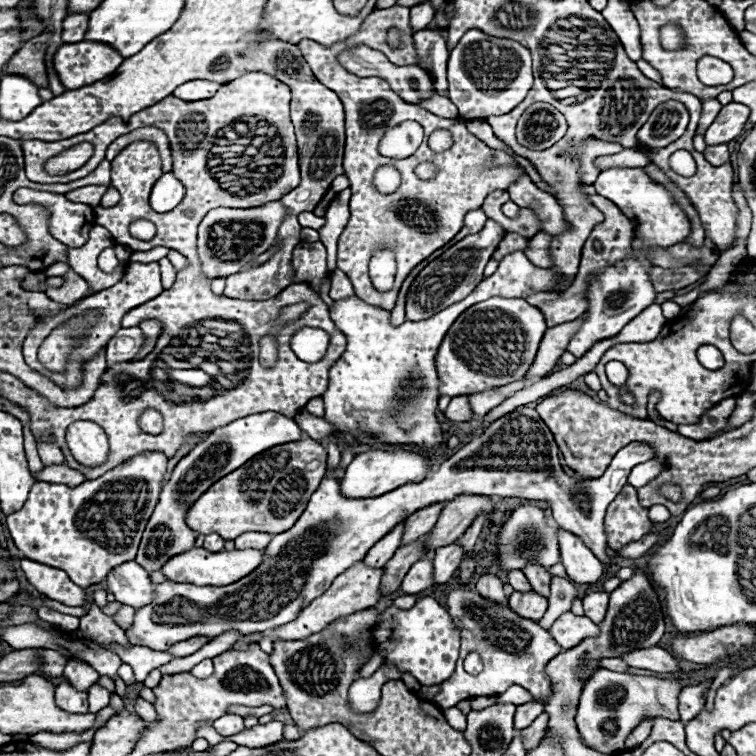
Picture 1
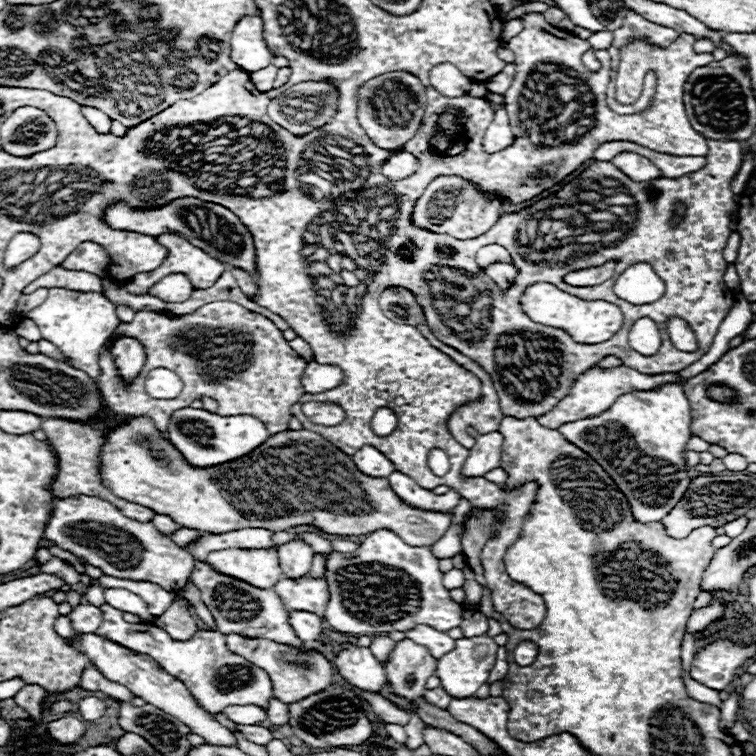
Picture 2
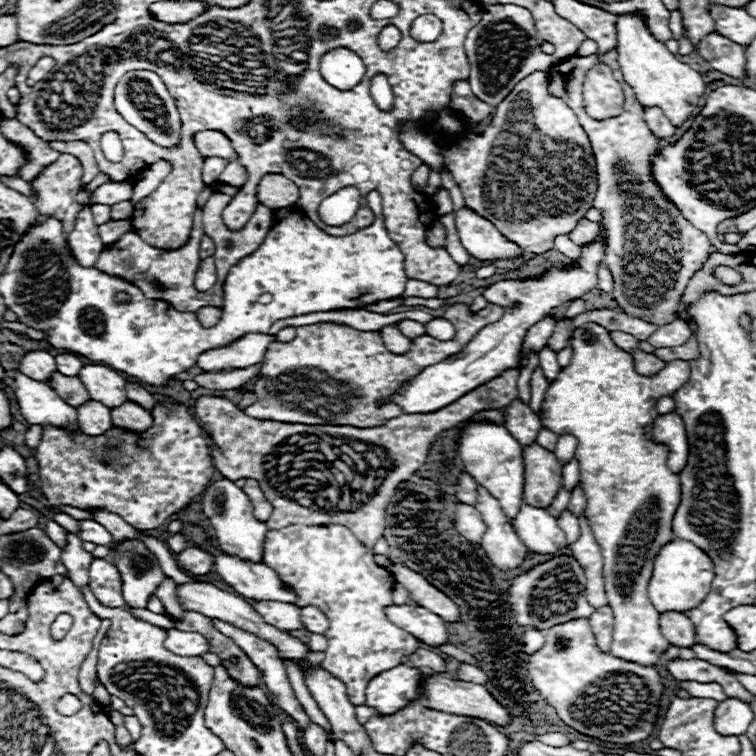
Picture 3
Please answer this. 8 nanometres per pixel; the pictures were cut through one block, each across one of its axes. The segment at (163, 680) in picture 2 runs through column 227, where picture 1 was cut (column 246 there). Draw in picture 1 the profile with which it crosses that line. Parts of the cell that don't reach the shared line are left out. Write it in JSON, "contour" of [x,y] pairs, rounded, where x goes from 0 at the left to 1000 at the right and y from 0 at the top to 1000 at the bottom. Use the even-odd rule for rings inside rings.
{"contour":[[[354,955],[354,958],[339,958],[333,963],[323,963],[320,968],[304,974],[302,979],[304,981],[312,981],[315,987],[328,987],[328,989],[347,989],[347,987],[354,987],[354,984],[362,984],[362,981],[370,981],[376,974],[373,974],[373,963],[376,958],[373,955]]]}

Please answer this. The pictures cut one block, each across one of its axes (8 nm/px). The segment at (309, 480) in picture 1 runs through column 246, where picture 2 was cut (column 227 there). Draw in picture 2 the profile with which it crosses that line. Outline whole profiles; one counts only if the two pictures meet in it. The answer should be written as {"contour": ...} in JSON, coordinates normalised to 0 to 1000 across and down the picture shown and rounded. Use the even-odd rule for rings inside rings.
{"contour":[[[175,553],[167,561],[156,561],[146,569],[140,587],[132,595],[132,632],[146,651],[188,667],[206,680],[225,683],[233,693],[243,698],[257,698],[267,704],[304,704],[304,698],[352,698],[352,701],[378,701],[394,693],[413,693],[431,706],[476,709],[489,706],[497,698],[516,698],[526,704],[537,720],[574,720],[595,696],[598,680],[585,677],[558,677],[532,667],[519,651],[511,632],[481,630],[466,611],[463,603],[442,593],[426,577],[410,569],[376,569],[357,577],[331,601],[304,608],[299,614],[278,619],[257,619],[243,608],[243,603],[209,571],[198,553]]]}

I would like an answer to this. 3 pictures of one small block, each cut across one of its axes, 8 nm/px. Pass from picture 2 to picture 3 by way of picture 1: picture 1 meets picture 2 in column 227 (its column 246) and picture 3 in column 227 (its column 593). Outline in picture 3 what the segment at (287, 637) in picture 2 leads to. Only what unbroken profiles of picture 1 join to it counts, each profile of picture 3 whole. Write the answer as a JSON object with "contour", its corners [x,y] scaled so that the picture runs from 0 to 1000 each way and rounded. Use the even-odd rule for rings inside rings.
{"contour":[[[299,632],[278,640],[267,653],[267,677],[278,688],[278,693],[283,698],[283,709],[288,712],[294,728],[320,735],[325,741],[347,743],[349,706],[354,704],[354,698],[349,690],[336,688],[336,669],[333,669],[331,659],[320,651],[320,646],[315,646],[310,638],[299,635]]]}

